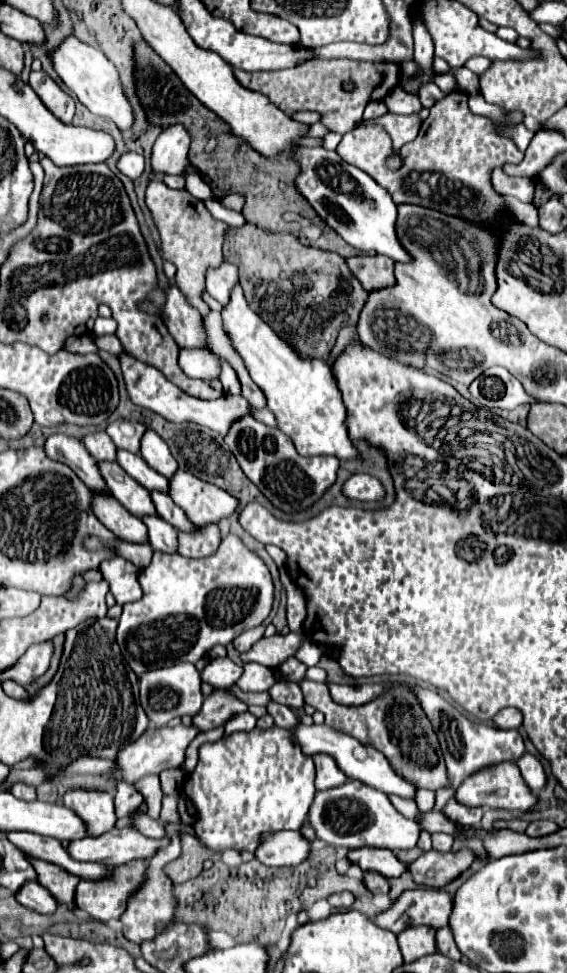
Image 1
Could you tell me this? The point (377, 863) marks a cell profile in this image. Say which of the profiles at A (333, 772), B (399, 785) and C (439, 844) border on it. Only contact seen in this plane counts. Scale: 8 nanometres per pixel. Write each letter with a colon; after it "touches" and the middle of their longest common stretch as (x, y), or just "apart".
A: apart
B: apart
C: apart

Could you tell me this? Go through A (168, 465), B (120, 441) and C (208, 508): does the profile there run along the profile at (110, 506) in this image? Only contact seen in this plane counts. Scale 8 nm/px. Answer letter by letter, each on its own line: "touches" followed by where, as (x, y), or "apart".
A: apart
B: apart
C: apart

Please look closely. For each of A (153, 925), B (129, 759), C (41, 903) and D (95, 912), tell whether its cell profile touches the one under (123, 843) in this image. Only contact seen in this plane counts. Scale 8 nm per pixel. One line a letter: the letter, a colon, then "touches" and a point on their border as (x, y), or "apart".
A: touches (157, 853)
B: apart
C: apart
D: touches (132, 861)

